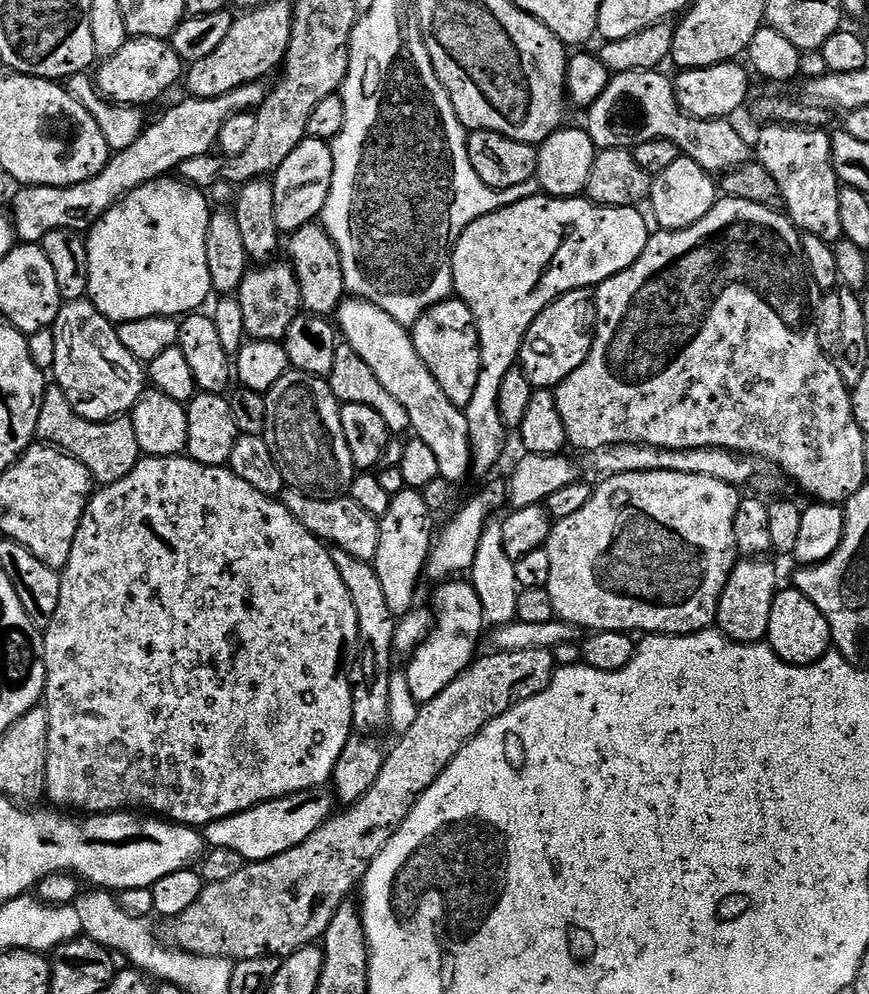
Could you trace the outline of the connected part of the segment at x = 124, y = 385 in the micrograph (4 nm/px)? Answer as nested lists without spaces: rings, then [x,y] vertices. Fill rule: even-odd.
[[[87,298],[67,301],[61,307],[56,323],[51,327],[54,334],[54,366],[50,372],[51,375],[56,375],[55,383],[63,388],[69,397],[85,396],[86,399],[93,400],[104,411],[101,413],[112,418],[131,413],[132,407],[146,390],[145,369],[141,361],[134,359],[126,350],[126,346],[122,346],[116,329],[117,325],[107,320]]]

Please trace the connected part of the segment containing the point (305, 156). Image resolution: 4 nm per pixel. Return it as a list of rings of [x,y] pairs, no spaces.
[[[306,138],[291,152],[290,158],[278,166],[271,177],[274,190],[274,218],[282,234],[297,232],[302,226],[313,223],[323,213],[326,198],[334,178],[334,158],[327,140]]]

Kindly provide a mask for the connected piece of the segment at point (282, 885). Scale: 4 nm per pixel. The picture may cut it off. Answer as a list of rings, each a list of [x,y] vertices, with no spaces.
[[[534,648],[524,650],[514,650],[513,652],[501,652],[492,650],[489,656],[481,655],[473,660],[471,666],[462,674],[458,674],[458,678],[454,678],[454,682],[450,682],[450,686],[446,686],[446,690],[442,690],[442,694],[438,694],[438,698],[434,698],[430,702],[419,705],[417,717],[411,723],[410,730],[399,736],[395,741],[397,743],[391,749],[387,749],[384,765],[378,774],[378,778],[374,782],[374,786],[370,786],[370,790],[366,790],[366,794],[356,804],[349,804],[343,809],[344,813],[333,815],[318,830],[314,830],[314,834],[310,834],[310,838],[306,838],[306,842],[298,842],[298,846],[294,846],[290,850],[286,850],[282,854],[278,854],[269,860],[258,860],[255,862],[245,863],[242,870],[238,870],[238,874],[234,874],[234,878],[226,878],[226,882],[208,882],[205,883],[202,894],[198,894],[198,902],[194,902],[194,906],[190,906],[190,910],[186,910],[181,916],[175,917],[176,924],[176,940],[185,952],[194,952],[201,956],[222,956],[225,960],[239,962],[241,960],[253,960],[254,958],[262,958],[263,956],[274,956],[283,958],[289,956],[290,953],[296,951],[297,948],[305,948],[308,944],[316,944],[321,939],[326,930],[326,926],[330,926],[330,918],[334,916],[340,904],[345,903],[349,899],[348,894],[352,890],[352,886],[363,881],[364,876],[368,872],[369,866],[374,862],[374,858],[386,846],[386,842],[396,833],[403,820],[408,817],[410,810],[414,807],[420,795],[428,789],[432,783],[436,781],[446,770],[446,766],[450,766],[453,758],[464,749],[472,741],[478,733],[491,720],[496,720],[502,714],[506,714],[516,704],[526,702],[530,698],[534,698],[538,694],[542,694],[542,690],[546,690],[550,686],[553,676],[556,674],[558,661],[555,660],[553,653],[547,648]]]

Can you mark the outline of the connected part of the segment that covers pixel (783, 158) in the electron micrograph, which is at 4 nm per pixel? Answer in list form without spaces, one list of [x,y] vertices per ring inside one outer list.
[[[773,122],[764,127],[756,144],[754,140],[754,152],[760,155],[757,156],[759,163],[770,170],[770,178],[778,182],[783,211],[801,233],[817,236],[835,246],[844,234],[842,218],[838,215],[838,194],[842,185],[832,169],[829,133]]]

